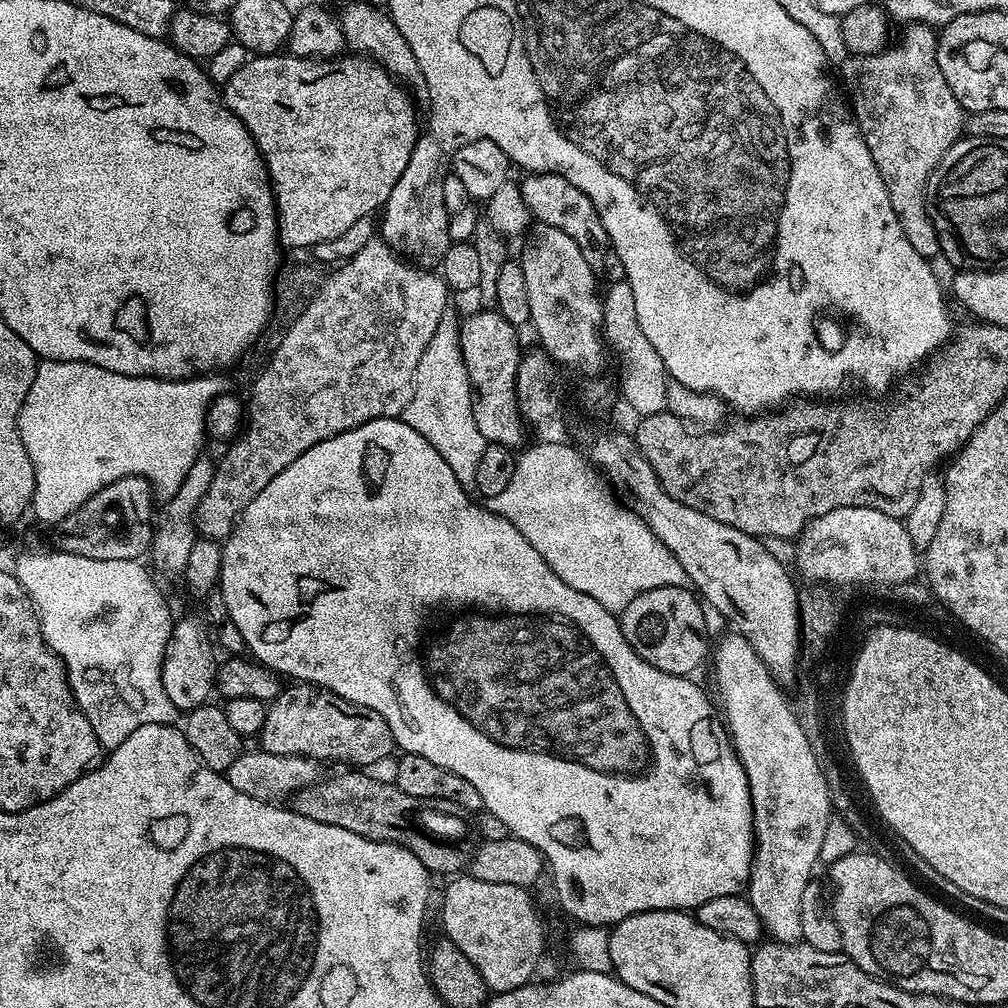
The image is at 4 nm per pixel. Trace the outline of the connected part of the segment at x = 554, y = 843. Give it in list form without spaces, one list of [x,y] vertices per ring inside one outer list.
[[[402,418],[371,420],[354,430],[338,434],[334,438],[326,438],[326,442],[318,442],[318,446],[310,446],[310,450],[306,450],[302,458],[294,458],[294,462],[290,462],[290,466],[286,466],[286,470],[282,470],[282,474],[278,474],[278,478],[274,478],[274,482],[270,482],[270,486],[266,486],[266,490],[262,490],[262,494],[258,494],[258,498],[254,498],[254,502],[246,506],[244,513],[236,519],[232,533],[222,544],[222,566],[218,589],[222,598],[225,599],[228,617],[233,620],[234,626],[242,634],[245,649],[264,667],[271,668],[281,677],[293,676],[291,678],[293,681],[328,688],[343,700],[349,700],[358,706],[366,706],[382,714],[382,718],[386,718],[390,726],[393,741],[398,745],[401,753],[413,752],[422,758],[430,758],[430,762],[435,762],[437,766],[442,766],[446,770],[454,770],[454,774],[462,774],[462,778],[466,778],[466,782],[470,782],[470,786],[474,786],[474,790],[482,794],[482,802],[487,812],[504,822],[511,835],[530,842],[530,846],[534,846],[544,855],[547,867],[550,869],[550,876],[552,872],[556,900],[560,903],[561,910],[570,919],[577,920],[574,921],[577,925],[615,926],[621,920],[630,918],[635,912],[695,910],[698,906],[702,906],[702,902],[710,902],[710,898],[737,895],[747,885],[748,875],[752,869],[754,847],[752,799],[746,770],[740,759],[736,757],[736,750],[732,746],[732,738],[728,734],[725,721],[718,715],[717,709],[716,712],[712,709],[707,694],[695,684],[695,679],[666,674],[666,670],[658,670],[658,666],[650,666],[650,662],[638,658],[638,654],[622,634],[619,619],[608,612],[606,606],[594,602],[594,598],[586,594],[578,594],[574,586],[566,586],[566,582],[562,582],[562,578],[558,578],[558,574],[554,574],[554,570],[546,566],[542,554],[538,554],[538,550],[534,550],[534,546],[530,546],[530,542],[526,542],[522,534],[518,534],[518,526],[514,526],[497,512],[491,512],[483,503],[475,504],[468,496],[471,496],[469,489],[461,486],[458,478],[454,478],[454,470],[446,466],[446,458],[442,458],[442,454],[438,454],[438,450],[434,450],[434,446],[430,446],[430,442],[426,442],[426,438],[422,438],[422,434],[418,434],[418,430],[414,430]]]

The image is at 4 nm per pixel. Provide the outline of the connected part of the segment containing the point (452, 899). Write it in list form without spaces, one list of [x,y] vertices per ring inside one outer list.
[[[460,874],[449,879],[444,888],[443,935],[474,962],[474,970],[482,974],[482,982],[493,992],[509,992],[529,983],[540,964],[544,952],[544,924],[540,912],[532,901],[532,892],[518,886],[502,886],[502,882],[482,882],[471,874]]]

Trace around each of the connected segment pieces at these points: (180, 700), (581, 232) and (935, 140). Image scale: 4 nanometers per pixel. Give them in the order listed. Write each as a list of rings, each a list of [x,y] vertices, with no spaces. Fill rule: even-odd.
[[[184,616],[173,623],[172,637],[166,646],[162,662],[162,686],[166,690],[166,698],[174,702],[176,711],[180,714],[193,712],[199,704],[205,703],[211,697],[208,695],[213,695],[216,682],[217,649],[214,647],[213,637],[208,637],[208,632],[204,629],[205,621],[200,616],[199,618]]]
[[[534,172],[523,178],[525,180],[520,180],[518,185],[529,213],[539,223],[554,226],[554,230],[562,230],[562,234],[567,234],[578,245],[578,250],[582,250],[586,266],[594,270],[603,269],[610,245],[606,226],[602,226],[602,218],[594,202],[590,202],[590,198],[582,194],[582,190],[574,186],[574,182],[566,182],[566,178],[562,178],[556,172]]]
[[[909,24],[903,31],[900,41],[898,36],[895,43],[881,52],[849,55],[838,72],[844,79],[843,91],[852,118],[860,127],[882,182],[886,182],[890,206],[894,206],[894,214],[902,222],[902,234],[906,234],[918,254],[935,258],[941,255],[940,239],[926,206],[928,179],[946,150],[965,135],[966,113],[942,76],[942,66],[938,66],[937,29],[931,24]]]

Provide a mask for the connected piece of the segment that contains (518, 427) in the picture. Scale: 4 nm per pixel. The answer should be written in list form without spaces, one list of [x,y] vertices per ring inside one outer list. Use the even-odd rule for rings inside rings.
[[[484,311],[488,312],[476,312],[460,320],[460,349],[472,387],[474,422],[478,422],[478,430],[482,430],[487,443],[516,450],[525,443],[526,429],[526,421],[516,405],[516,375],[522,359],[522,347],[516,337],[518,328],[506,322],[506,318],[502,318],[498,311]]]

